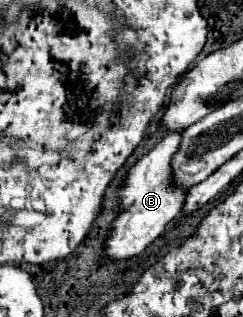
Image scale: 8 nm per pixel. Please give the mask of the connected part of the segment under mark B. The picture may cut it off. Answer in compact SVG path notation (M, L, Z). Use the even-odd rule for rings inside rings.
M183 130L169 132L149 154L145 154L131 168L131 172L125 180L125 186L119 192L121 214L113 222L113 230L109 234L109 240L105 242L105 254L109 258L123 260L123 258L141 254L159 234L163 234L165 226L179 216L189 190L175 184L171 160L181 146L181 138L183 138Z

